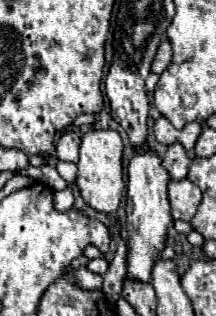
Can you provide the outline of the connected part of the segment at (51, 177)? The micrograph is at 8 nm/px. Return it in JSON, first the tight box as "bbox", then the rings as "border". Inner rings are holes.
{"bbox":[16,164,68,190],"border":[[[44,164],[40,167],[30,165],[27,169],[22,169],[16,174],[21,176],[30,176],[39,182],[46,182],[53,190],[63,190],[68,186],[68,183],[58,174],[55,167]]]}

